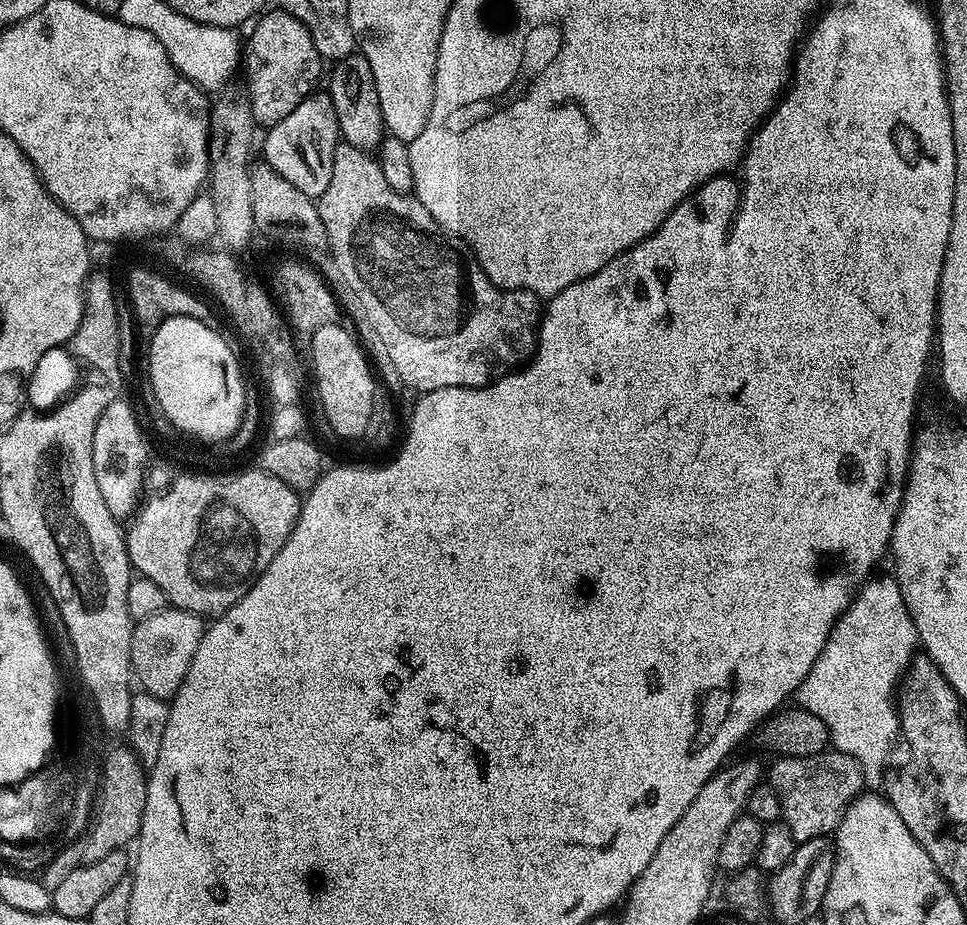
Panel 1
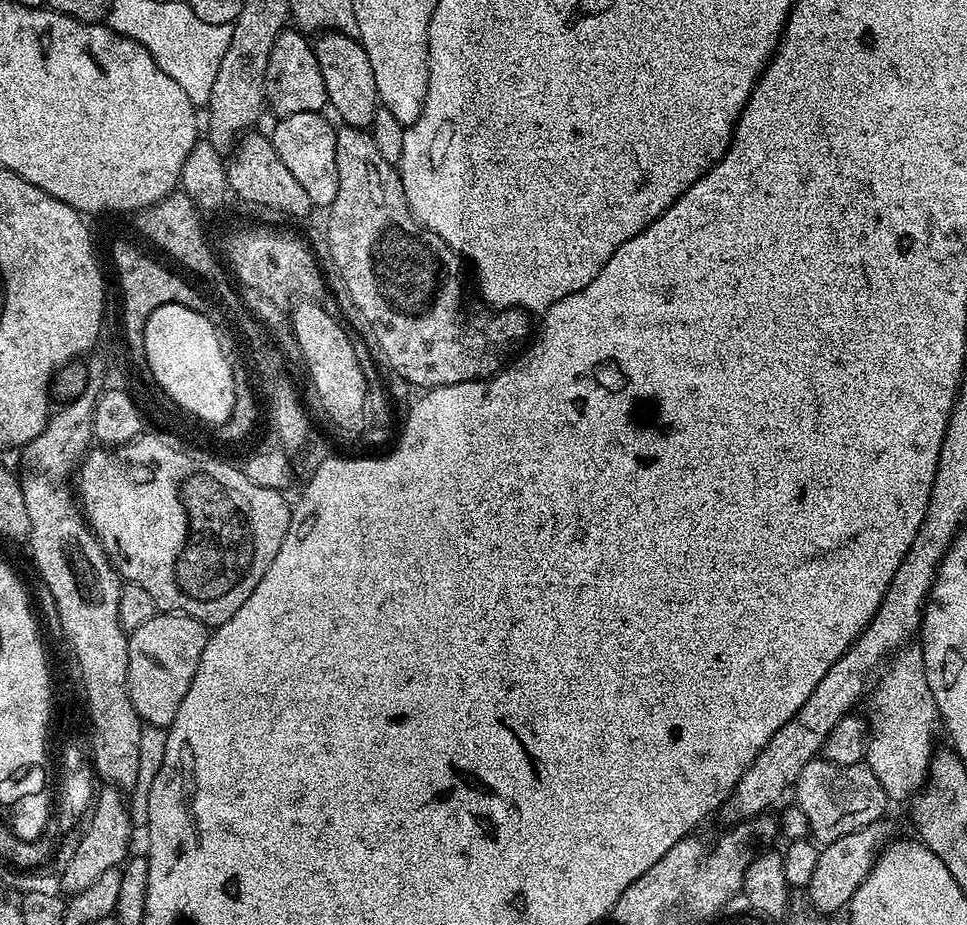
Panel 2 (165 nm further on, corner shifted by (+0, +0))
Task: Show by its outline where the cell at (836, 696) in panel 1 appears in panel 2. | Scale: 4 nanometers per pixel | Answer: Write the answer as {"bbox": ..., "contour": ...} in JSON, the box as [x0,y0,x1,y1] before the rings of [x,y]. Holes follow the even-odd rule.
{"bbox":[864,646,938,801],"contour":[[[905,646],[899,649],[883,672],[884,677],[877,682],[876,689],[875,684],[871,689],[872,697],[871,692],[867,697],[866,720],[870,731],[864,760],[878,782],[882,782],[889,801],[907,801],[929,775],[930,761],[934,755],[932,731],[936,724],[938,728],[938,713],[930,682],[926,682],[926,662],[920,647]]]}

